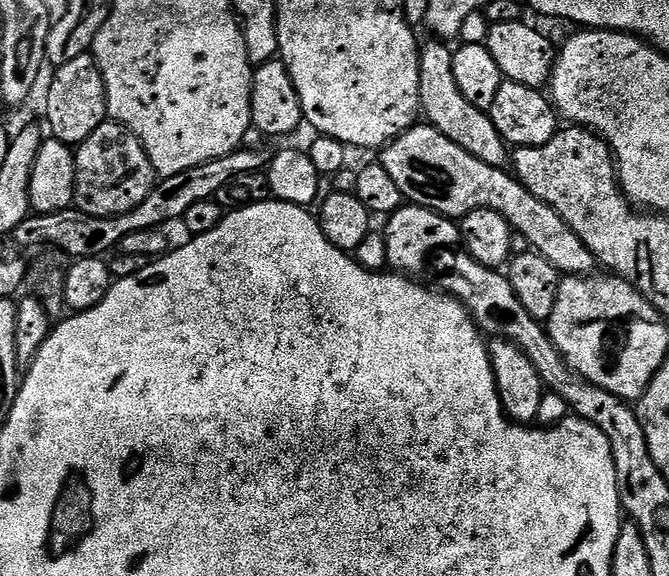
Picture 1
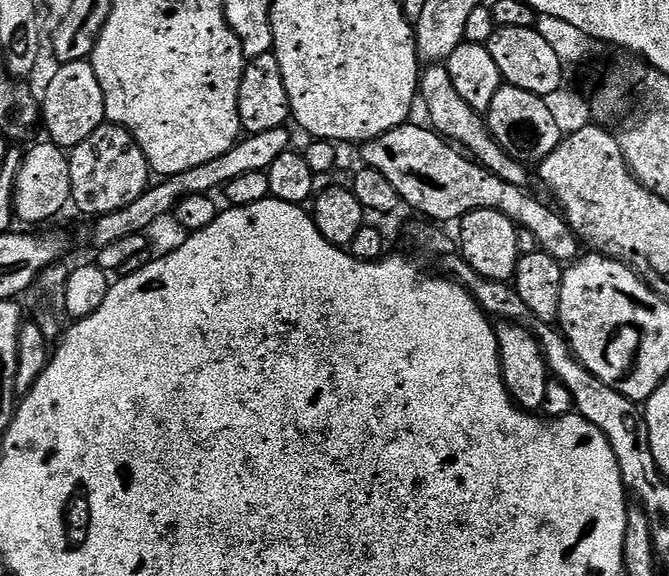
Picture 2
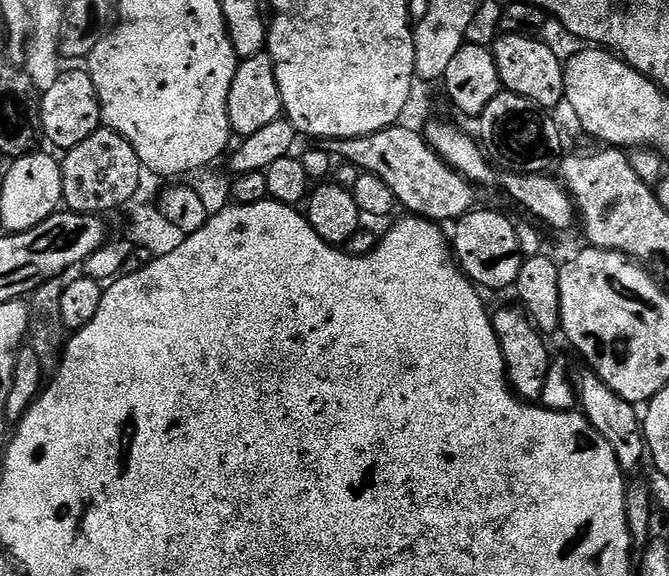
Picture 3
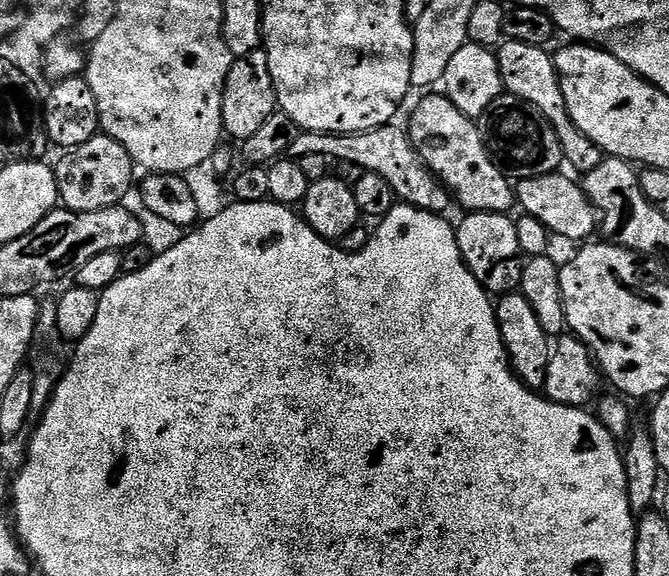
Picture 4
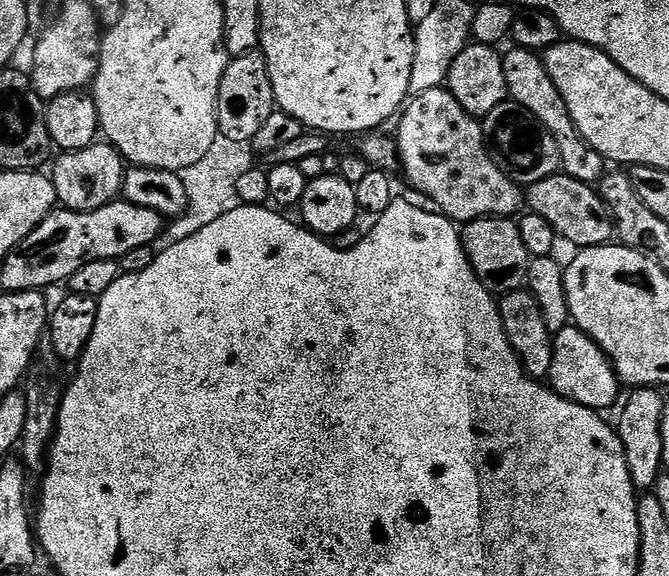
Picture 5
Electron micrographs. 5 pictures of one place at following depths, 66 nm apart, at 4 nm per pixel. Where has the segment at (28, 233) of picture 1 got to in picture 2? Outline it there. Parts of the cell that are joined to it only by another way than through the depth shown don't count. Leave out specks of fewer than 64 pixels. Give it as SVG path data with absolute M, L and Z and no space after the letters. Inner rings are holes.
M287 127L278 130L266 130L262 134L253 136L245 135L237 140L234 147L222 158L214 158L214 162L206 162L202 166L194 166L194 170L182 170L182 174L163 177L160 184L153 183L130 206L122 206L122 210L114 210L105 216L97 216L91 221L92 233L88 240L93 244L93 249L99 250L110 246L110 242L118 242L122 238L130 238L147 233L148 227L156 219L165 219L169 214L175 213L176 205L187 196L207 196L217 190L223 189L225 184L230 182L230 178L239 178L242 174L251 172L267 172L278 157L283 152L289 151L293 147L292 136L288 133Z

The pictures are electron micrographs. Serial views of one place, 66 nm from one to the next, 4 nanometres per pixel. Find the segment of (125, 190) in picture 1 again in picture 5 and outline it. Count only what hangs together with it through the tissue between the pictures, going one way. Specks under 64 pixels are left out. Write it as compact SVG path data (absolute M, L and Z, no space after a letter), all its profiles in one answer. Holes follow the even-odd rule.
M97 142L86 150L57 155L51 168L50 179L57 201L69 212L89 212L112 203L121 195L126 161L111 144Z

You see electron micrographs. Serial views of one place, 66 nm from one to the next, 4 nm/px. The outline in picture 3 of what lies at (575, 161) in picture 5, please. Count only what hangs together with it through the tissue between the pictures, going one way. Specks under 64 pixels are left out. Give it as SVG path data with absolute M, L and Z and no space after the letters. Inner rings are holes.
M505 32L496 37L490 51L498 66L500 83L507 91L522 94L522 98L530 98L530 102L549 110L556 110L559 104L565 103L565 61L559 60L540 38L535 35Z

